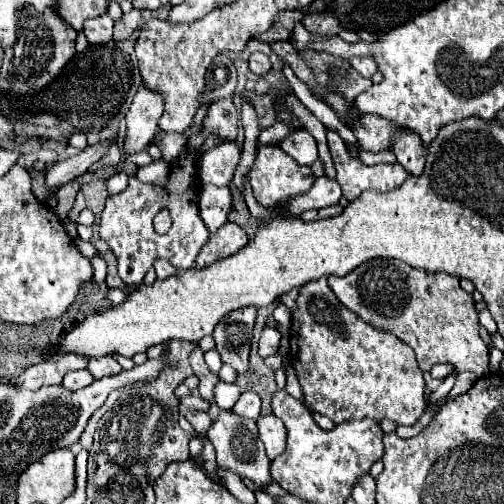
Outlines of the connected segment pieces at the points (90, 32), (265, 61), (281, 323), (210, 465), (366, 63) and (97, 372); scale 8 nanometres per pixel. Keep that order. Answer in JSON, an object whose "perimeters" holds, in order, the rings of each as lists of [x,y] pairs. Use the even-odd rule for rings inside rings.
{"perimeters":[[[[109,16],[105,18],[93,18],[85,22],[85,36],[89,40],[89,44],[107,44],[113,40],[113,20]]],[[[255,52],[249,56],[249,68],[257,74],[257,76],[263,76],[267,74],[267,70],[271,68],[271,62],[269,58],[263,54],[263,52]]],[[[279,304],[275,310],[273,310],[273,318],[277,322],[277,328],[279,330],[289,330],[289,322],[291,322],[291,310],[283,304]]],[[[209,440],[205,442],[203,460],[205,460],[205,466],[207,466],[207,470],[211,470],[211,472],[217,472],[217,462],[215,462],[215,448],[211,446],[211,442],[209,442]]],[[[351,58],[349,64],[351,64],[353,70],[357,70],[365,78],[371,78],[377,72],[377,66],[375,66],[375,62],[371,58]]],[[[101,356],[101,358],[95,358],[95,360],[89,362],[87,368],[91,368],[91,374],[93,374],[95,380],[105,378],[105,376],[113,376],[113,374],[119,374],[119,372],[123,370],[121,364],[119,364],[113,356]]]]}

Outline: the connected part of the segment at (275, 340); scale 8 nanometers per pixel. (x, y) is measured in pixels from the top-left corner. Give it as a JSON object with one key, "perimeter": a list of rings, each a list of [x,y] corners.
{"perimeter":[[[265,328],[259,338],[259,354],[263,358],[267,358],[269,354],[275,354],[279,348],[279,340],[281,340],[281,334],[277,328]]]}

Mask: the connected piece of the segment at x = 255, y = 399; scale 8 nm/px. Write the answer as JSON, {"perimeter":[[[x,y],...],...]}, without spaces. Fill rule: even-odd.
{"perimeter":[[[243,392],[241,398],[237,400],[237,404],[233,406],[233,414],[241,416],[241,418],[257,420],[259,418],[259,408],[261,408],[259,396],[255,392]]]}

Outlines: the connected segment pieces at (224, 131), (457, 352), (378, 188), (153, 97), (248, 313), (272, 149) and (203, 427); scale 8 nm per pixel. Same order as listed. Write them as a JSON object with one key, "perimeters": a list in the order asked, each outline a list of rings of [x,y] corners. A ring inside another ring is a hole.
{"perimeters":[[[[223,98],[211,104],[211,108],[207,110],[207,116],[203,118],[203,130],[187,138],[185,150],[179,154],[175,162],[169,164],[167,182],[163,186],[143,184],[135,176],[129,176],[129,186],[123,192],[107,198],[101,224],[99,224],[99,236],[109,244],[109,248],[117,256],[119,276],[125,284],[141,282],[147,270],[151,270],[153,260],[157,258],[169,260],[179,270],[189,270],[195,266],[195,258],[199,250],[209,240],[209,230],[205,222],[201,220],[199,208],[197,208],[197,198],[201,192],[199,166],[197,166],[199,156],[201,156],[199,148],[211,134],[219,136],[221,142],[235,142],[237,132],[239,132],[237,120],[239,120],[239,114],[233,104],[233,98]],[[161,210],[169,210],[171,220],[173,220],[169,232],[163,236],[155,234],[153,230],[153,218]]],[[[367,260],[347,276],[329,276],[335,296],[367,324],[393,332],[417,354],[421,370],[435,364],[453,364],[459,372],[475,372],[479,378],[489,374],[489,350],[479,336],[475,300],[459,286],[453,274],[419,274],[405,262]]],[[[327,130],[329,150],[333,156],[333,164],[337,170],[337,182],[343,188],[343,196],[351,202],[359,198],[363,192],[391,192],[399,188],[409,176],[407,170],[399,164],[375,164],[363,166],[359,158],[347,154],[345,142],[337,136],[337,132]]],[[[139,86],[133,104],[127,112],[127,134],[125,134],[125,150],[129,154],[141,152],[149,146],[149,142],[159,132],[159,118],[163,116],[163,94],[145,86]]],[[[253,306],[235,310],[235,314],[227,314],[227,318],[223,318],[223,322],[219,322],[213,332],[223,364],[229,364],[237,374],[249,372],[249,350],[255,312],[257,310]]],[[[265,144],[259,148],[253,170],[251,170],[251,188],[253,188],[253,196],[257,198],[257,202],[265,208],[279,208],[283,204],[287,204],[291,198],[307,194],[311,190],[311,184],[315,182],[313,170],[311,166],[303,166],[297,164],[287,152],[281,150],[281,146],[277,144]]],[[[189,411],[186,414],[186,419],[195,428],[195,432],[199,432],[199,434],[207,434],[207,430],[212,424],[211,417],[207,412]]]]}

